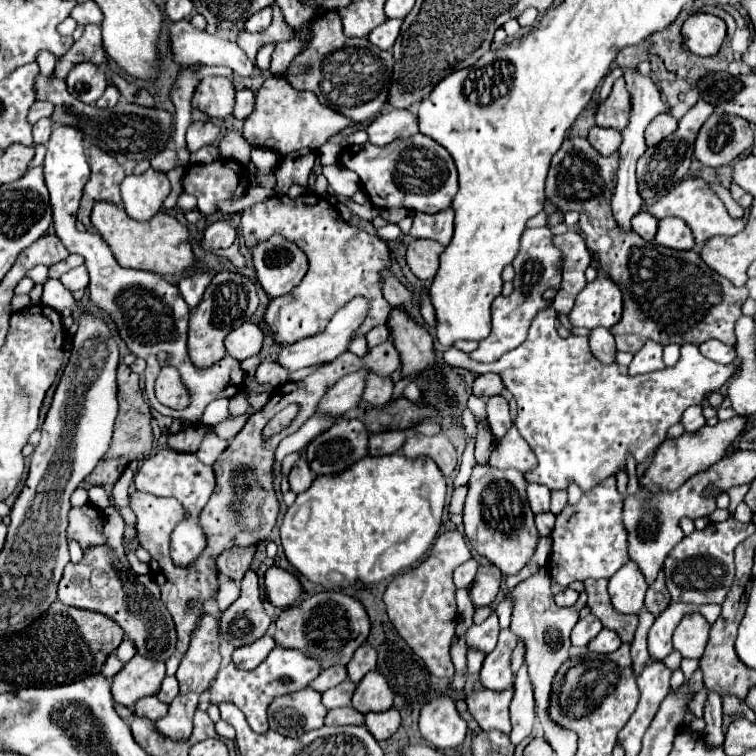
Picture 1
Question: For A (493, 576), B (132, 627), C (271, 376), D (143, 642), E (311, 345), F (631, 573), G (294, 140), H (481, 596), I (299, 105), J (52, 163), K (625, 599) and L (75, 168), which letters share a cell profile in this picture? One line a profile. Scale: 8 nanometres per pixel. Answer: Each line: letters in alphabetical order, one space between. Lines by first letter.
A H
B D
C
E
F K
G I
J L

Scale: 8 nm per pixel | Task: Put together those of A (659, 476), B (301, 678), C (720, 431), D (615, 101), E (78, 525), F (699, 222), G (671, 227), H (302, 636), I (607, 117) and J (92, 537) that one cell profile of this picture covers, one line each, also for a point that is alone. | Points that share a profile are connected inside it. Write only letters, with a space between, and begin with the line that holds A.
A C
B
D I
E J
F
G
H

